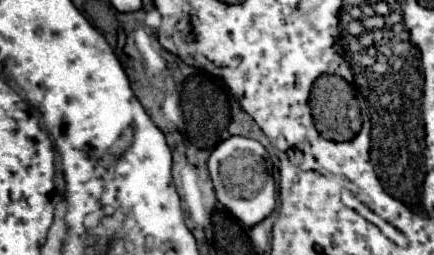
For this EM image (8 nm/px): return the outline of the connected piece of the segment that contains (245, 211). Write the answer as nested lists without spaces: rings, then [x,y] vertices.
[[[230,136],[210,154],[208,170],[218,200],[246,226],[254,226],[262,222],[274,210],[276,182],[270,174],[268,152],[258,140],[244,138],[244,136]]]

